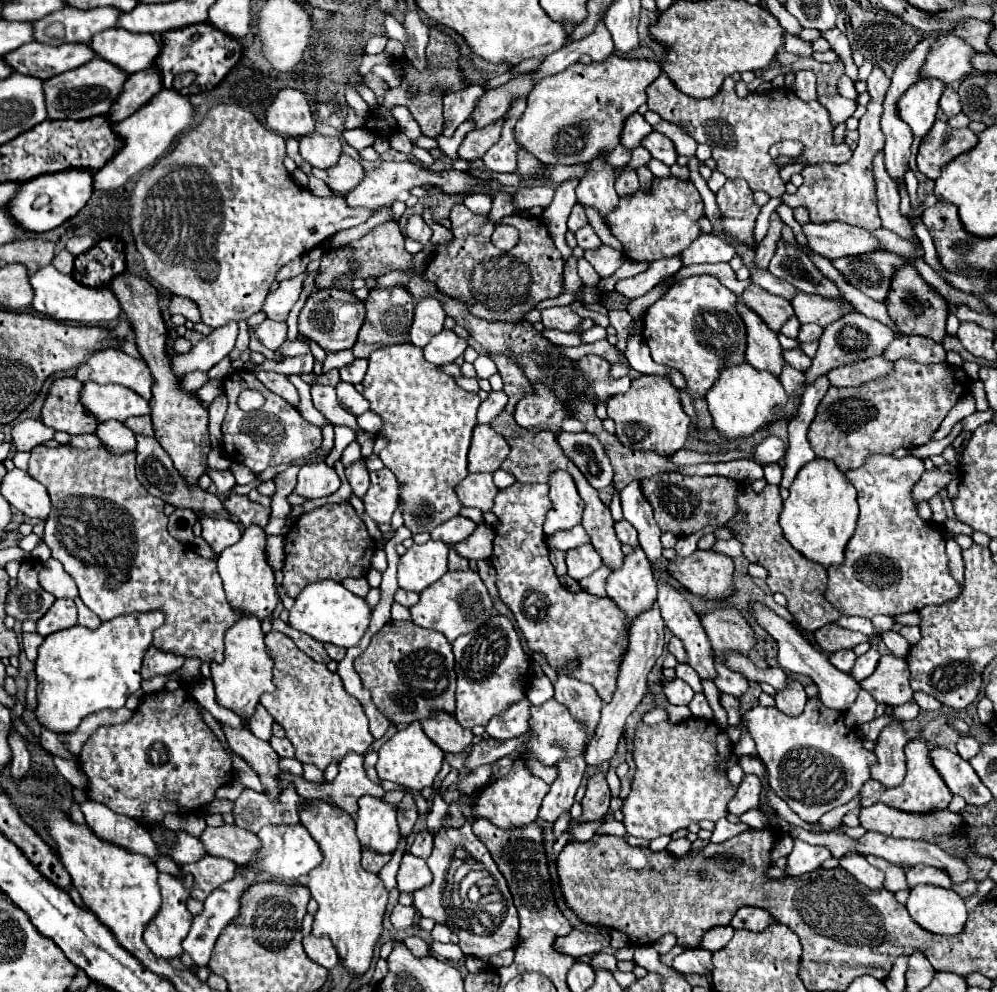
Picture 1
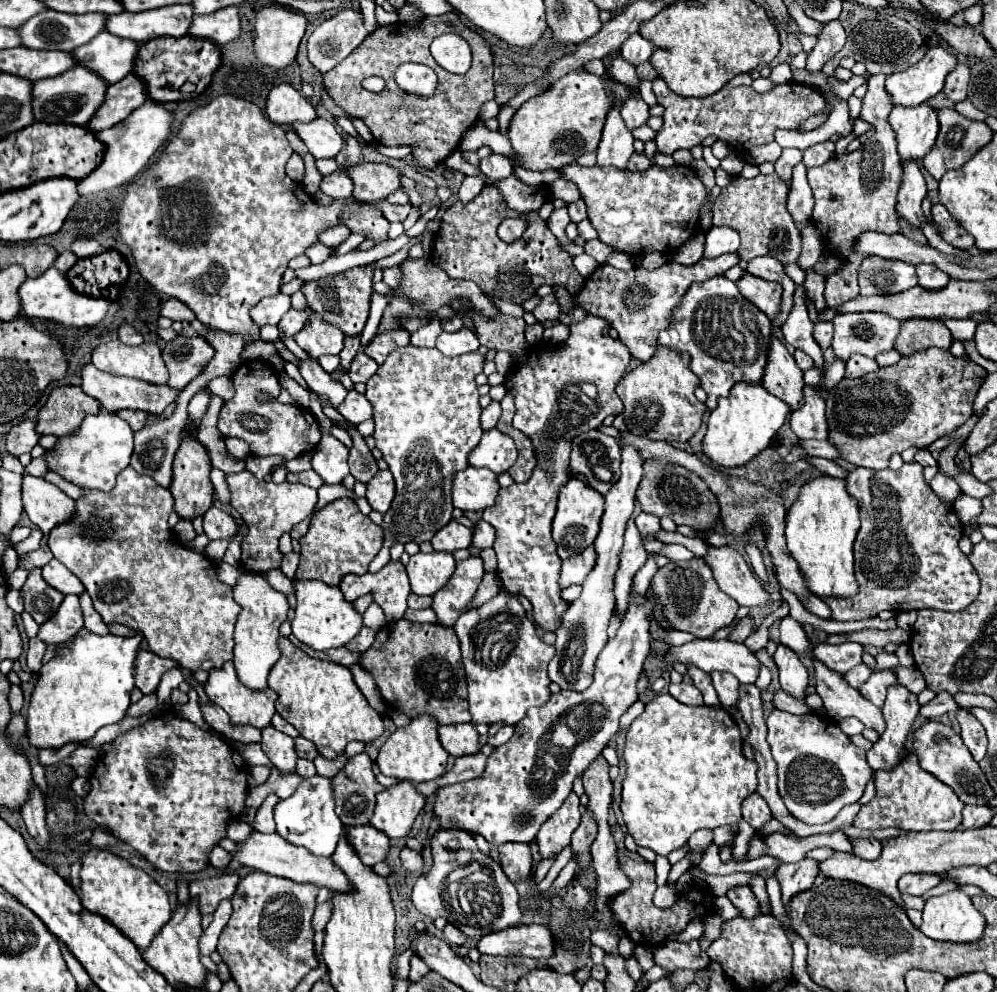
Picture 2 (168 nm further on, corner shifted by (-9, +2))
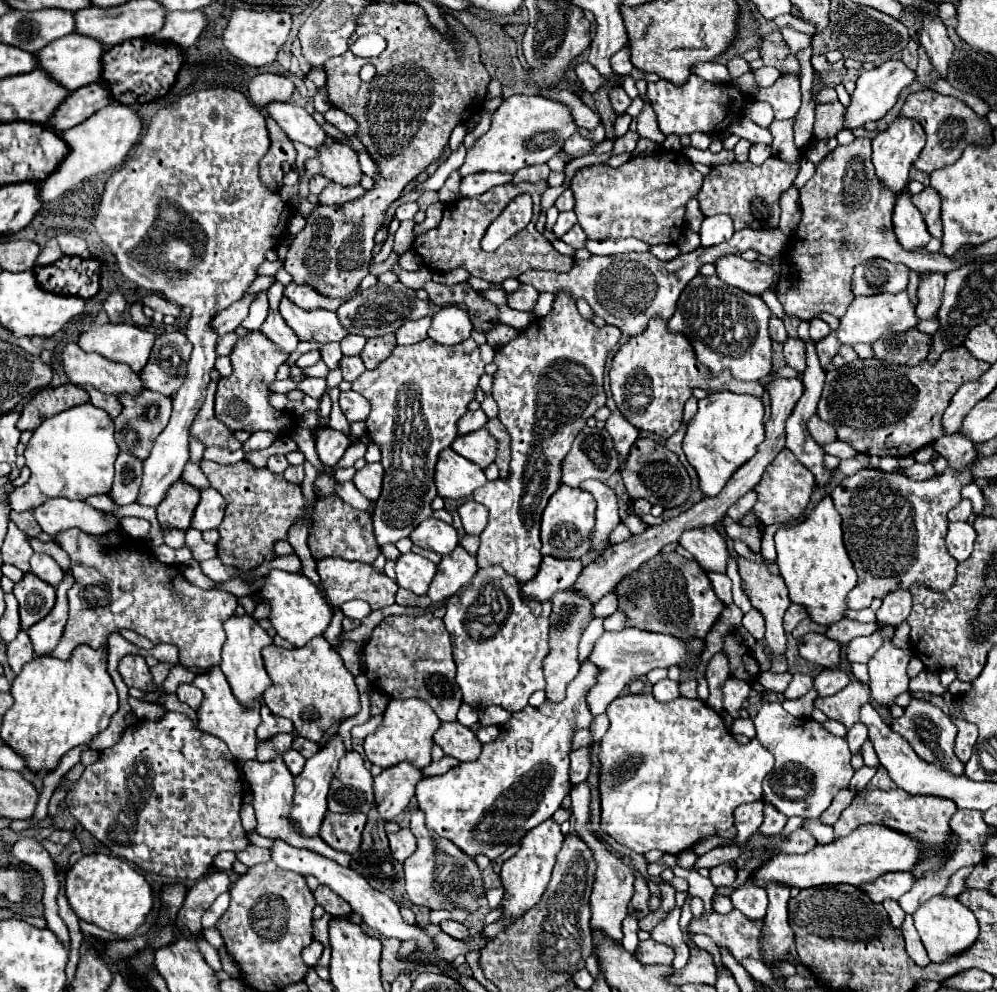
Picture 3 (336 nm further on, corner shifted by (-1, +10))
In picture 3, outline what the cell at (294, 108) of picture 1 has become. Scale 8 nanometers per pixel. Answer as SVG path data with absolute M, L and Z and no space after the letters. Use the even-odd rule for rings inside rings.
M260 73L256 75L250 85L250 99L256 107L264 109L266 105L274 103L274 101L290 101L292 93L294 93L294 83L288 77L276 75L276 73Z

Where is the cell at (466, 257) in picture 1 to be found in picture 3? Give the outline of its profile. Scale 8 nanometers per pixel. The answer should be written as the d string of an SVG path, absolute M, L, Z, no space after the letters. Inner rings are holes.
M538 181L536 185L507 183L500 185L500 187L494 187L494 189L482 193L478 197L462 197L462 199L458 199L456 203L452 203L444 209L444 217L442 217L438 227L434 227L426 235L414 239L412 249L422 257L424 265L432 271L448 273L452 269L464 267L472 277L480 277L480 279L486 279L486 281L496 283L496 285L504 283L508 277L518 279L522 273L526 273L530 269L546 269L546 271L556 271L556 273L568 273L572 269L574 261L566 255L560 255L552 247L552 243L546 237L542 237L534 227L538 217L540 217L540 195L546 191L546 187L548 187L546 181ZM521 193L528 193L534 199L534 221L530 221L526 229L522 229L518 235L510 237L496 251L492 251L492 253L484 251L480 247L480 241L482 241L488 225L500 215L500 211L510 201Z

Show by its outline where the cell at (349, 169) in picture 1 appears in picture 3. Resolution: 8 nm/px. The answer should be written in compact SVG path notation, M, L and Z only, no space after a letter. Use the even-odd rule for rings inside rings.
M312 175L312 177L310 177L310 193L320 195L320 193L322 193L322 189L326 189L330 183L332 183L332 181L330 181L328 177L322 177L322 175Z

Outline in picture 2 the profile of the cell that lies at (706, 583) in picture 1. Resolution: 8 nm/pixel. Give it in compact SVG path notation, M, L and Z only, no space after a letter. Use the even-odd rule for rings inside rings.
M698 557L692 561L670 561L660 567L650 581L650 593L660 603L660 613L672 629L688 631L700 639L710 639L718 629L730 625L740 607L732 597L718 589L710 567Z

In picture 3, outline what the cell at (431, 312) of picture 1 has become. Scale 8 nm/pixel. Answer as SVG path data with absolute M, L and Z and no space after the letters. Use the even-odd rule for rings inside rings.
M424 317L424 319L418 319L418 321L406 321L398 331L396 331L396 339L398 339L398 345L412 345L412 343L418 343L418 341L424 341L428 335L428 327L430 327L430 321L432 317Z

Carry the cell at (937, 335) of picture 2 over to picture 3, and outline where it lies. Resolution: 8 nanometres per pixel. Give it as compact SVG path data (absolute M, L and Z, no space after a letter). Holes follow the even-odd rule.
M914 327L900 333L898 337L877 340L872 349L876 359L898 365L918 365L930 351L930 335Z

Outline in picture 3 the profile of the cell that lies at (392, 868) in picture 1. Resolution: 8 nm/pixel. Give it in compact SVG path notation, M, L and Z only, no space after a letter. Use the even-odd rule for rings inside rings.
M276 755L272 761L266 761L266 763L258 763L258 761L246 761L240 765L242 769L242 775L244 779L250 783L250 789L252 789L252 795L254 795L254 801L252 801L252 807L256 811L256 819L258 819L258 825L256 825L256 831L262 835L262 837L270 837L270 839L282 839L294 847L304 847L304 849L312 849L332 861L336 861L338 865L342 867L348 867L352 857L348 853L340 853L336 849L332 849L330 845L326 845L320 837L302 837L298 833L298 829L294 825L290 825L290 819L288 819L288 811L290 811L290 805L292 805L292 793L294 793L294 777L288 773L286 769L286 763L282 761L282 755Z

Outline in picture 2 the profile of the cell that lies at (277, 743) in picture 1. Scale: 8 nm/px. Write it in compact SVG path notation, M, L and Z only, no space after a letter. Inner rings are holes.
M296 737L296 753L298 753L298 757L310 759L310 761L314 761L318 757L318 751L316 751L314 743L310 743L304 737Z

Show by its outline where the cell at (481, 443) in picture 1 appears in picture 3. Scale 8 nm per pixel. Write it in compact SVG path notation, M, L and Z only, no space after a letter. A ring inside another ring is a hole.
M478 429L474 433L468 433L468 435L460 435L456 437L452 449L474 461L476 465L480 465L482 469L486 469L490 463L494 463L494 457L496 457L496 451L498 451L498 441L490 435L488 429Z

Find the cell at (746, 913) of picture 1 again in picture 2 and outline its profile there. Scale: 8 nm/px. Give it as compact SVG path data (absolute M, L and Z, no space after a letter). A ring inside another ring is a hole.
M736 885L734 889L730 889L726 893L726 897L742 911L742 917L756 917L758 913L754 913L754 905L758 905L758 899L754 897L754 893L750 891L748 885Z

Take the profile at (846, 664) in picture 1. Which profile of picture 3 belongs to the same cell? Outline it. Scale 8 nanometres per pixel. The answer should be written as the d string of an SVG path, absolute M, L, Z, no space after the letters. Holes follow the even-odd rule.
M806 633L798 639L800 657L820 667L834 667L842 659L842 645L822 633Z

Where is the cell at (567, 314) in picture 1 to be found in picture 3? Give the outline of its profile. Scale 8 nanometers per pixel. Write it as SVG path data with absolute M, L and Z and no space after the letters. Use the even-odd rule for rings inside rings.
M522 285L518 291L508 293L508 305L518 311L532 311L538 301L538 291L532 285Z

